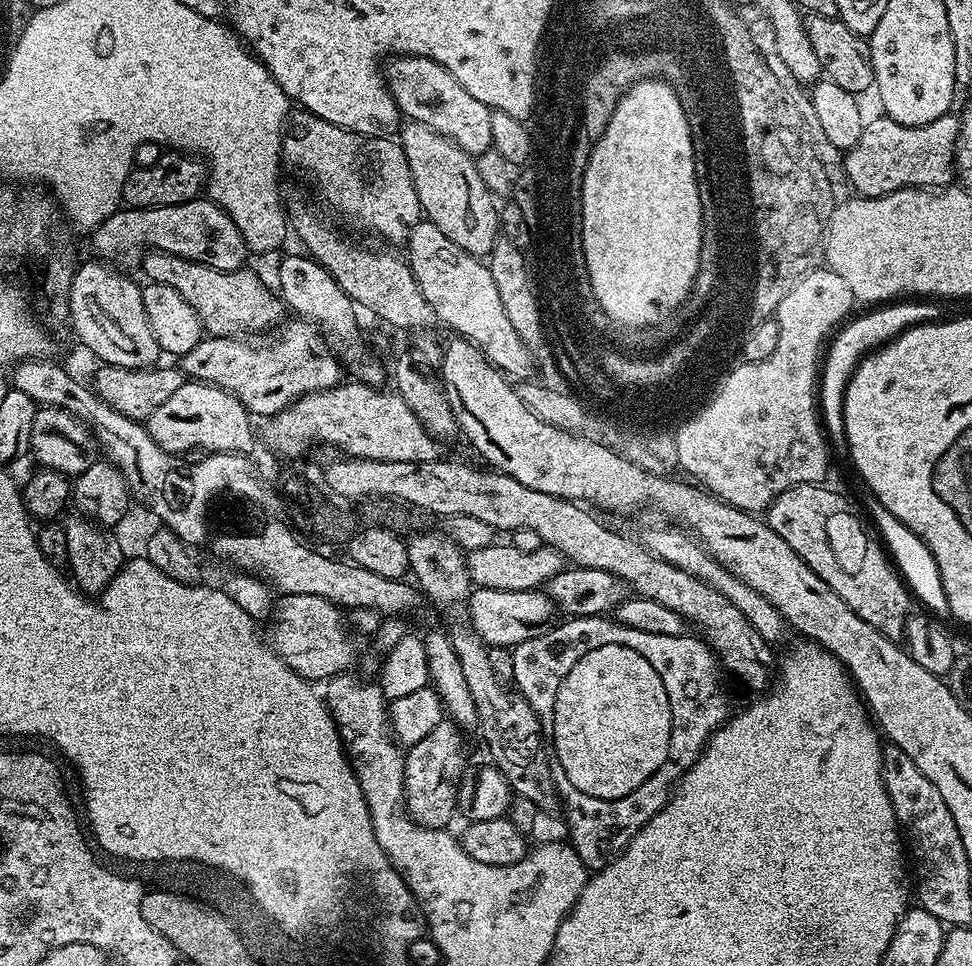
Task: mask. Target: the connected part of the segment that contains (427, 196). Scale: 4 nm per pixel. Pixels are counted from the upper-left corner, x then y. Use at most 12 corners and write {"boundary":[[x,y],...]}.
{"boundary":[[415,122],[399,129],[425,219],[472,256],[500,234],[476,161]]}

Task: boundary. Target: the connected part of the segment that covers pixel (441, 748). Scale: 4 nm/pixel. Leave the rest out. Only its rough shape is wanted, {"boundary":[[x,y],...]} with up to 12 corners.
{"boundary":[[443,720],[407,749],[412,818],[448,825],[466,766],[459,725]]}

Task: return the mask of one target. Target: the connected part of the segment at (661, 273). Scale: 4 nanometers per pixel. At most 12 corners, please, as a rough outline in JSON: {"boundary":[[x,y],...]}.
{"boundary":[[632,84],[581,184],[590,278],[656,320],[696,268],[691,130]]}

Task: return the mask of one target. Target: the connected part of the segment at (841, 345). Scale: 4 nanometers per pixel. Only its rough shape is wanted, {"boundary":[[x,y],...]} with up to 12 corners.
{"boundary":[[904,300],[868,310],[829,341],[818,408],[847,459],[844,398],[864,355],[908,327],[951,319],[953,303]]}

